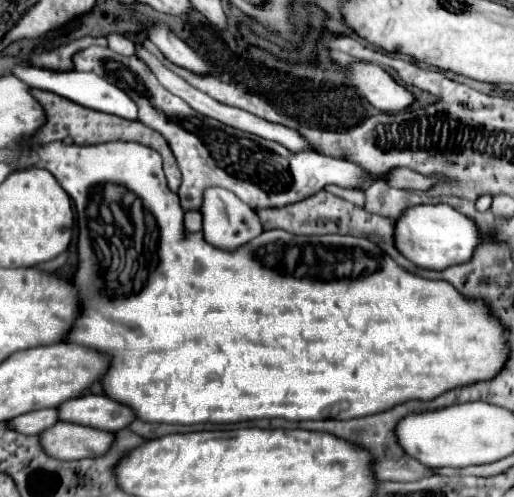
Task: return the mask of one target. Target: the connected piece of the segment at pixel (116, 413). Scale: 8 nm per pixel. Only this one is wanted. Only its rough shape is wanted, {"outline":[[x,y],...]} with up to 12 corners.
{"outline":[[95,393],[67,401],[61,421],[113,433],[135,421],[129,405]]}

